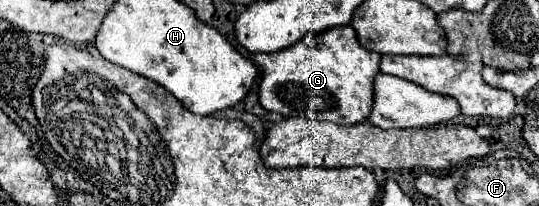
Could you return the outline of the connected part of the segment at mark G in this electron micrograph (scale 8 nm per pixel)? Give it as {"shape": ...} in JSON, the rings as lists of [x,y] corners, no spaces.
{"shape":[[[351,25],[333,27],[323,33],[307,33],[305,39],[275,53],[255,53],[253,61],[261,69],[259,103],[267,111],[275,111],[283,117],[305,117],[319,121],[333,121],[337,125],[357,125],[371,113],[373,101],[373,79],[379,73],[381,55],[367,51],[359,45],[355,29]]]}

